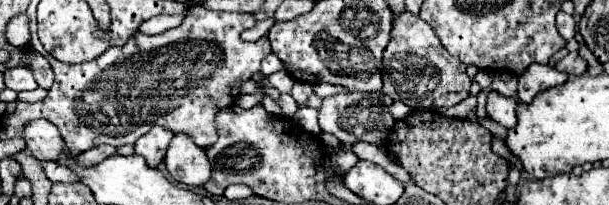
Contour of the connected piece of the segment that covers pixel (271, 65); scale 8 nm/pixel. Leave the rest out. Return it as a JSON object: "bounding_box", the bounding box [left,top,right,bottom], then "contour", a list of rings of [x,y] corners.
{"bounding_box":[261,53,285,75],"contour":[[[269,53],[269,55],[263,59],[263,63],[261,63],[261,73],[263,73],[263,75],[271,75],[271,73],[275,73],[275,71],[279,71],[279,69],[285,69],[285,67],[283,67],[283,63],[279,61],[279,57],[273,55],[273,53]]]}

